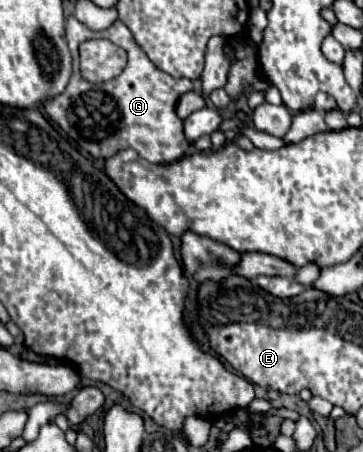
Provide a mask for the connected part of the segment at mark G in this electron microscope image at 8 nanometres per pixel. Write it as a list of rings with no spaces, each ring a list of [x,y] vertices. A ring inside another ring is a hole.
[[[69,16],[65,26],[65,38],[73,56],[73,74],[61,94],[45,100],[47,116],[95,158],[105,160],[125,148],[135,150],[143,160],[153,164],[171,164],[183,158],[189,144],[183,136],[183,120],[177,116],[175,106],[181,94],[193,90],[191,80],[173,78],[167,72],[159,70],[135,42],[131,30],[119,20],[107,30],[93,32],[75,16]],[[91,38],[107,38],[129,54],[127,66],[117,78],[103,84],[83,82],[79,74],[77,46],[83,40]]]

